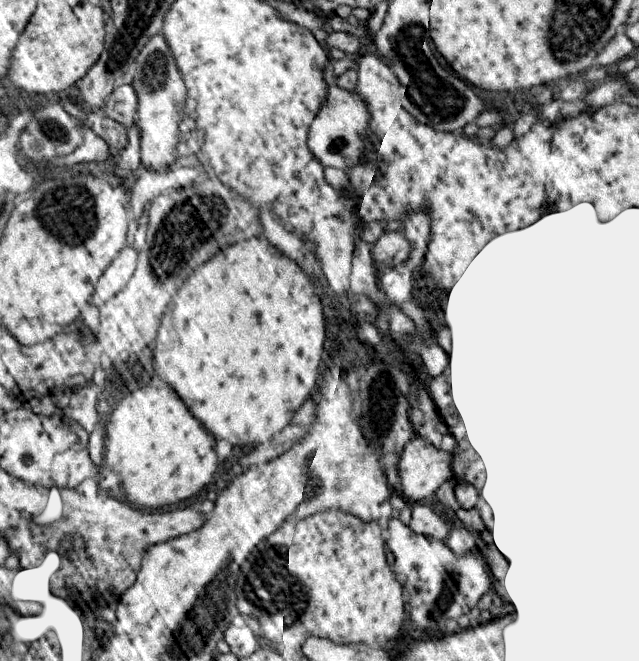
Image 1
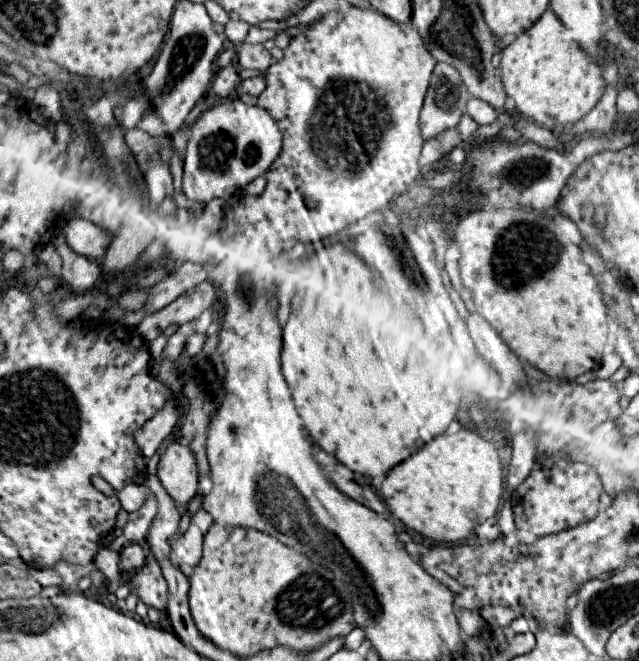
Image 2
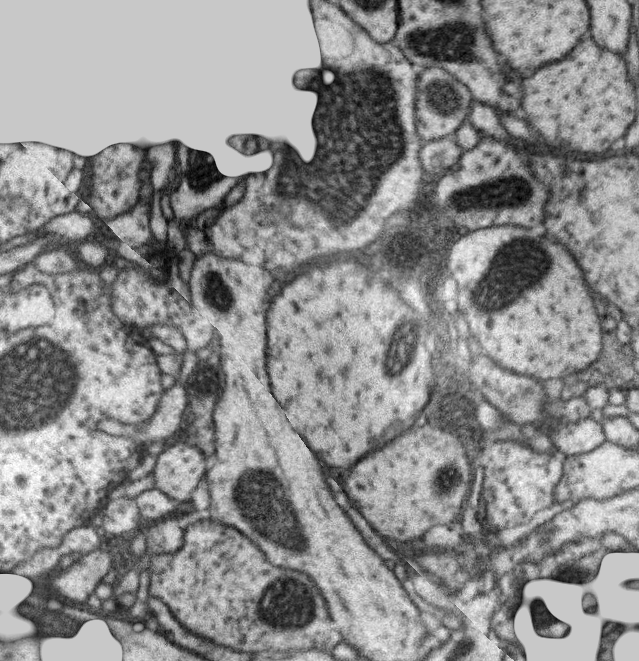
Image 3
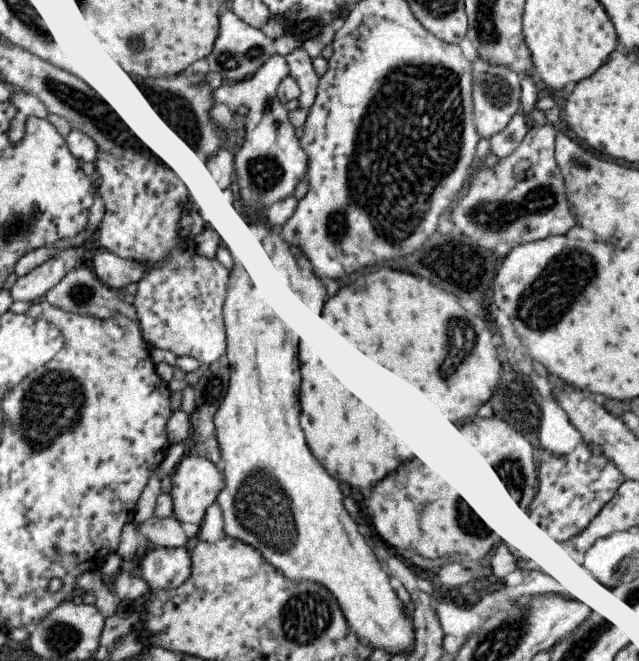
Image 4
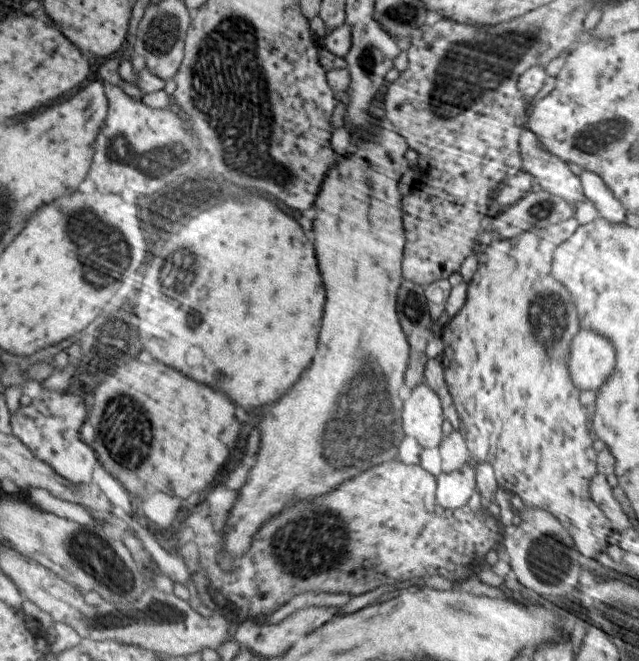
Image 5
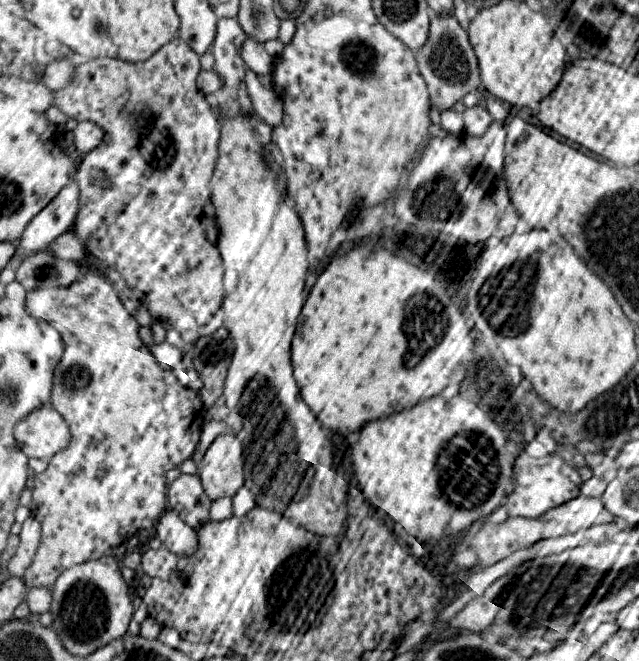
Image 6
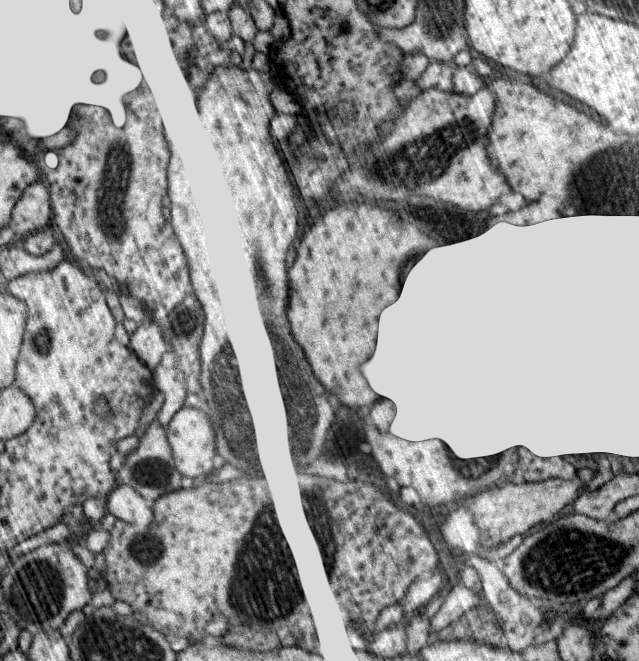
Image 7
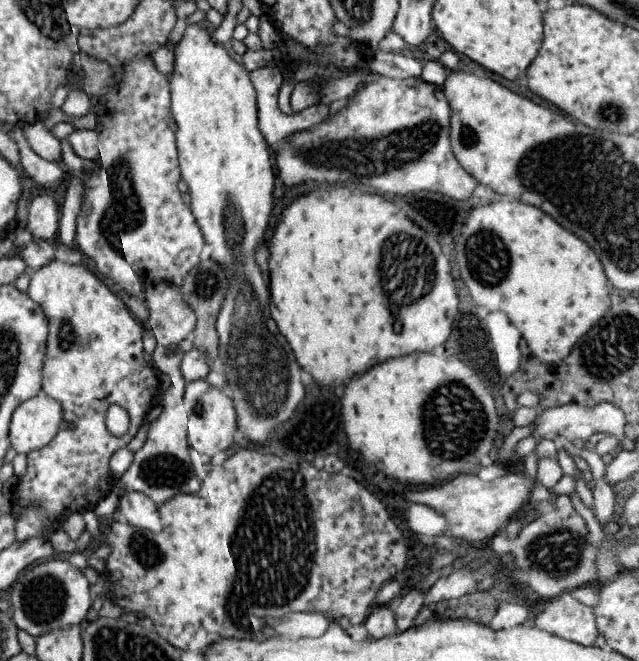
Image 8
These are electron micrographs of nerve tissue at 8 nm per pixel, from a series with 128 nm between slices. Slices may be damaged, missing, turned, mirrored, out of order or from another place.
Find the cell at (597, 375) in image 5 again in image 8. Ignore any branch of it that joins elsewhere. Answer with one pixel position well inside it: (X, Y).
(36, 422)

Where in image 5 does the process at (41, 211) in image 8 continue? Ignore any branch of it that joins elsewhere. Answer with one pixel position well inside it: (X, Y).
(550, 174)

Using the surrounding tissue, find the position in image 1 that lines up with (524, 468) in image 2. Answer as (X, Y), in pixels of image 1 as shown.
(81, 417)

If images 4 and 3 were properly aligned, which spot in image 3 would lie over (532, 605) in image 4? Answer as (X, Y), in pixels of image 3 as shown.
(494, 569)

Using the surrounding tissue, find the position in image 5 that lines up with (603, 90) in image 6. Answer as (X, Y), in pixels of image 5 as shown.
(13, 42)

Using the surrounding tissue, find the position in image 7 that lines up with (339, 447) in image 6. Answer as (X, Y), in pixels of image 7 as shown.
(354, 430)

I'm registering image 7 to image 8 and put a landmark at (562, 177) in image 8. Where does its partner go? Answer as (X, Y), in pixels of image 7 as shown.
(587, 184)

